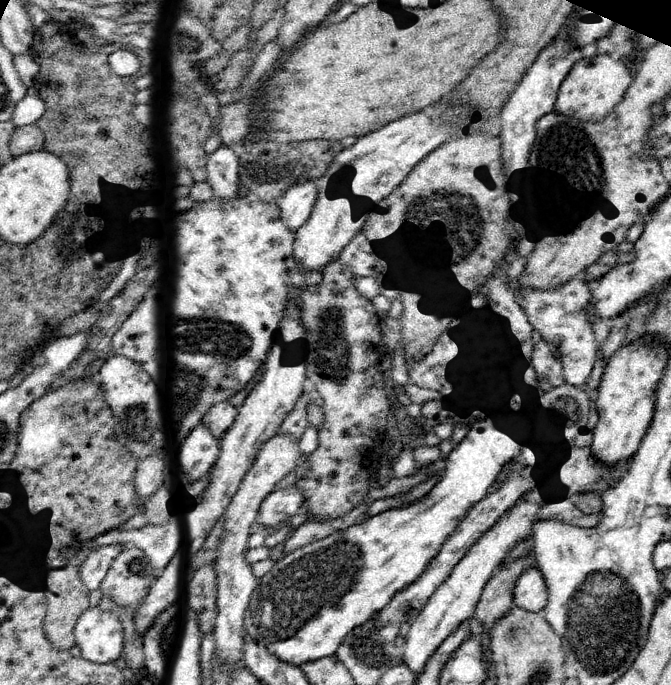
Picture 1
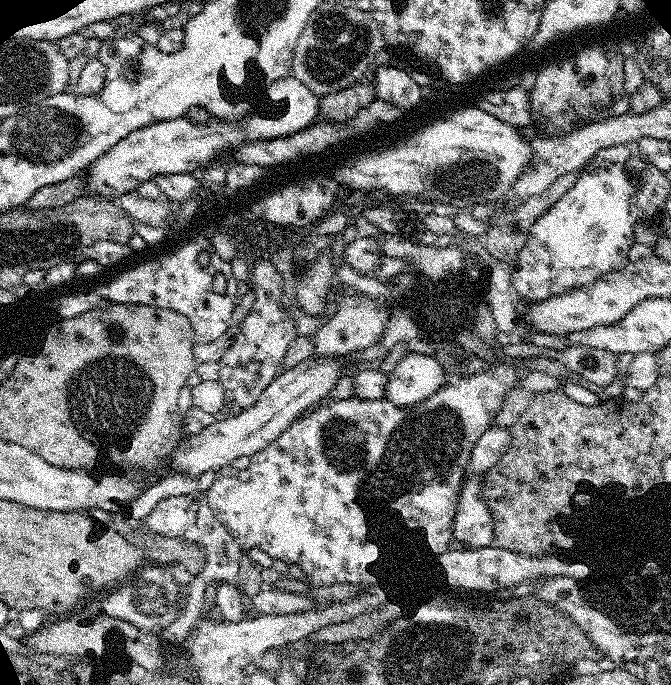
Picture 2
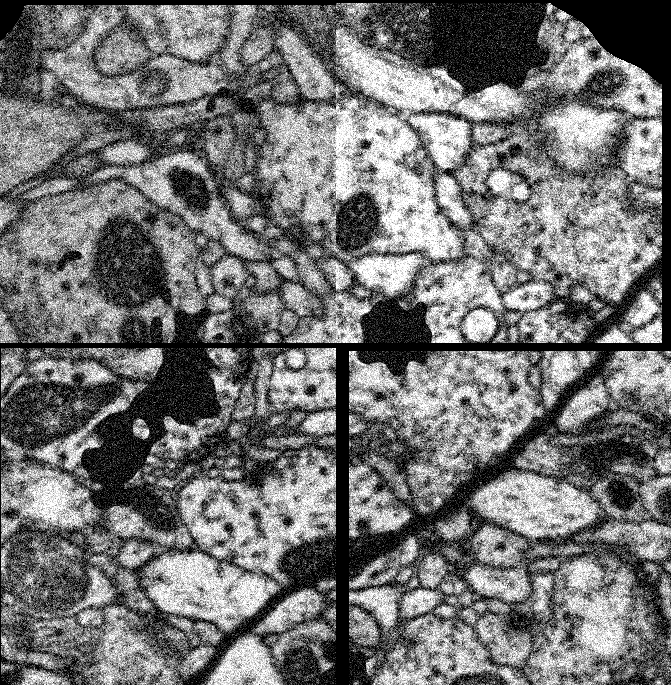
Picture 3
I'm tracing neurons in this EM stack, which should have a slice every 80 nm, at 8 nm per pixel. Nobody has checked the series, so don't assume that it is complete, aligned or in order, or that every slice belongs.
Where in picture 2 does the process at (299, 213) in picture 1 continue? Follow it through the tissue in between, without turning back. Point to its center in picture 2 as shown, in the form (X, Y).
(171, 516)

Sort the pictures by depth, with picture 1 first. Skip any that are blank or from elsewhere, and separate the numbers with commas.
1, 2, 3

